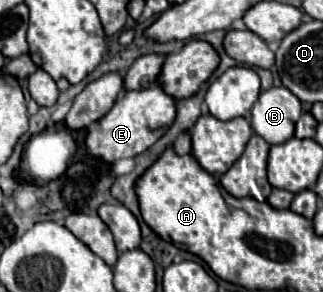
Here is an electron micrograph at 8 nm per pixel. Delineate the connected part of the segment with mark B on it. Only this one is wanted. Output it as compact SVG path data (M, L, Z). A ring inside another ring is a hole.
M271 87L253 105L251 127L269 145L285 143L293 137L299 117L301 101L287 87Z

